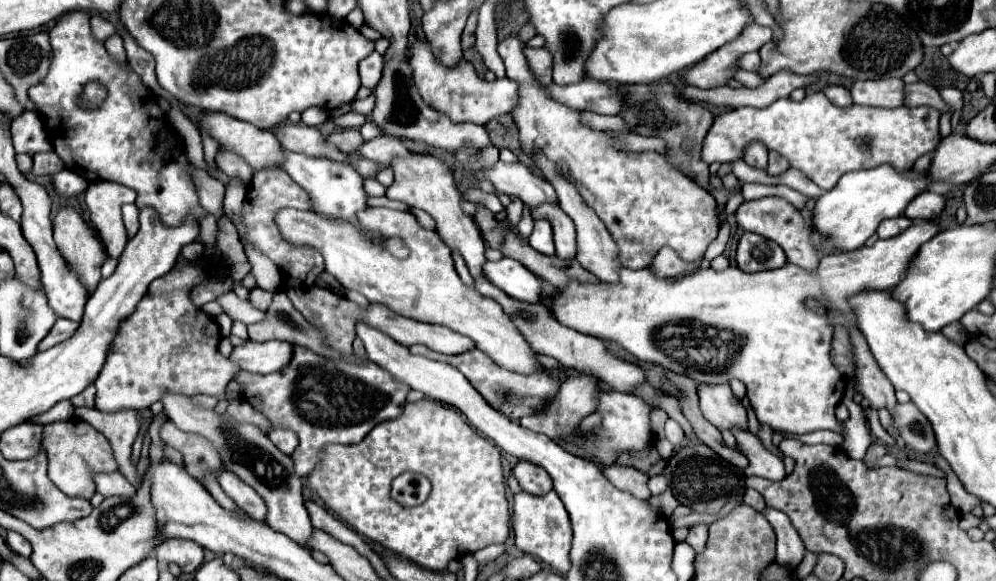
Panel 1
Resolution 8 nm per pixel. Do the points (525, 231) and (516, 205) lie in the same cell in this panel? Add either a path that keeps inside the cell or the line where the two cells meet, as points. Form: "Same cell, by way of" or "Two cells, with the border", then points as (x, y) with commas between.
Two cells, with the border (515, 229), (515, 227), (518, 225), (522, 218), (523, 208), (525, 204)

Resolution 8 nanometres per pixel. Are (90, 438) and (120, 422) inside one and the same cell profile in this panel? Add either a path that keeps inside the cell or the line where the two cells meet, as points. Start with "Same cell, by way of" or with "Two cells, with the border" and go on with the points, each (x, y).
Two cells, with the border (74, 416), (92, 425), (109, 440), (115, 454), (115, 459), (119, 464), (119, 472)

